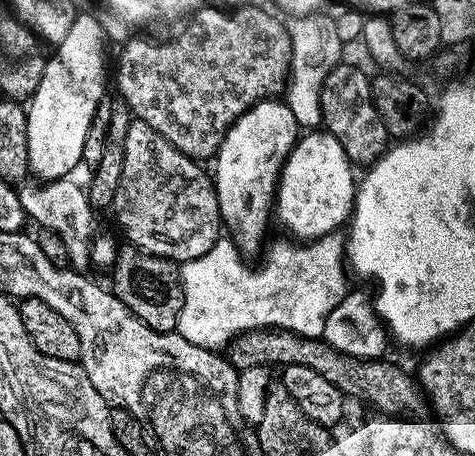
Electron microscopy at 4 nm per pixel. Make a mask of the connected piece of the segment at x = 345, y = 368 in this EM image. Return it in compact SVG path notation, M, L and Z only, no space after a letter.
M267 329L264 331L245 331L244 334L238 335L235 339L231 339L224 351L225 358L239 372L244 369L252 369L253 367L273 368L273 363L282 363L283 368L290 367L293 363L296 365L308 365L308 369L316 369L316 373L320 373L320 377L328 377L328 381L332 381L332 385L336 385L336 389L341 391L343 396L359 399L362 403L371 403L375 412L389 415L391 417L418 417L422 410L427 410L428 403L424 398L424 392L413 378L410 379L397 367L394 363L386 363L385 358L381 359L357 359L356 357L348 357L342 355L336 349L332 349L326 344L326 340L309 339L303 335L297 335L291 331Z

